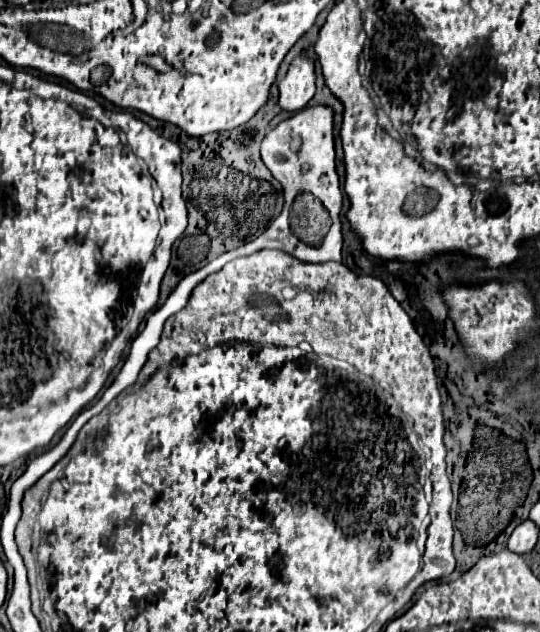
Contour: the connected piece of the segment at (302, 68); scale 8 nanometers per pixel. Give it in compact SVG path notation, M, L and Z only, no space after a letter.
M307 57L293 59L285 79L279 83L279 107L283 111L301 111L315 95L315 67Z

